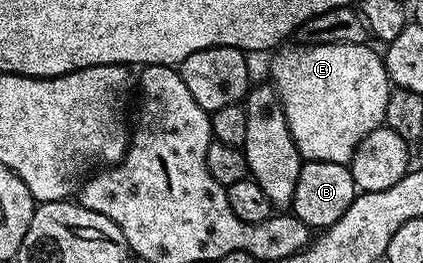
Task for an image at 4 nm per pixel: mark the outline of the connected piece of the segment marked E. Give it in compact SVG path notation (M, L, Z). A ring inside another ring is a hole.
M293 43L290 45L290 49L282 48L276 54L278 57L273 61L271 81L278 97L281 98L281 106L291 135L297 144L297 150L305 161L330 161L348 165L353 160L359 143L367 135L371 135L371 131L382 128L385 120L391 82L382 54L376 53L372 49L374 46L369 43L363 45L348 45L347 43L298 45Z

